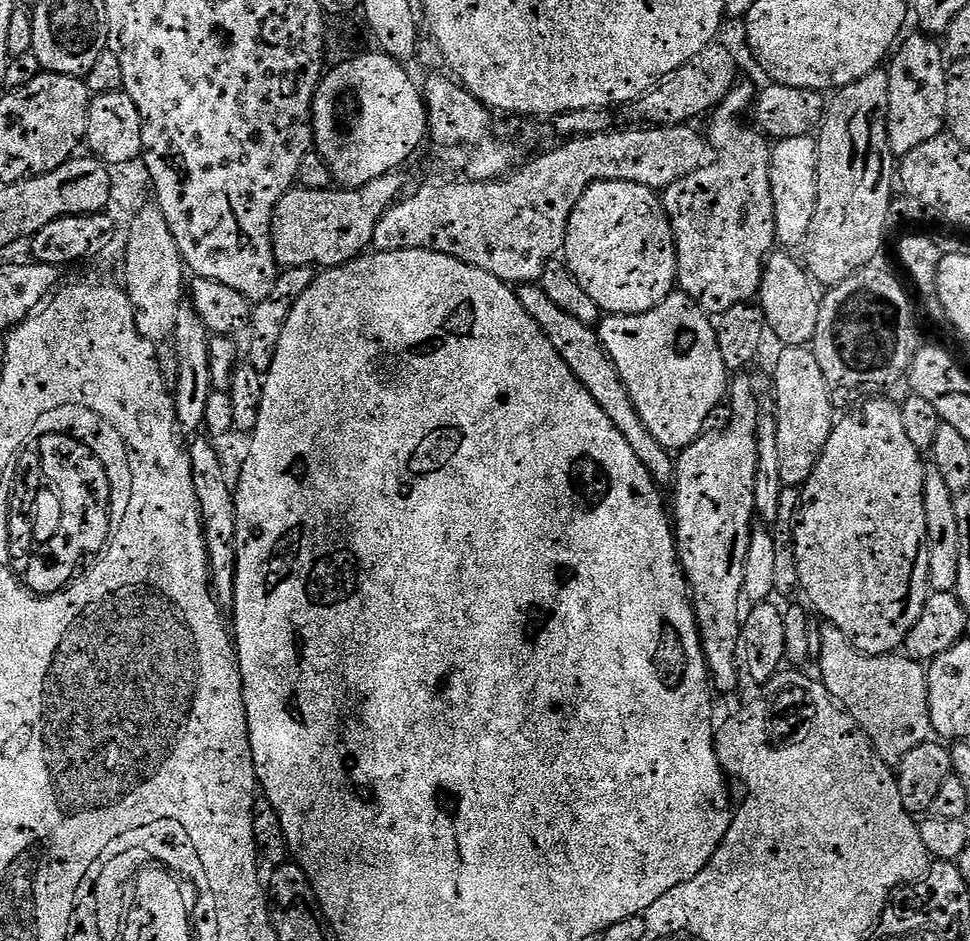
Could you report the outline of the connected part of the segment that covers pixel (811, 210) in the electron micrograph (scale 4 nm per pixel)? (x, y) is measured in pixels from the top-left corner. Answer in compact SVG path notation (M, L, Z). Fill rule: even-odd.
M808 135L798 138L786 138L785 140L777 140L771 145L772 149L772 165L770 166L770 190L774 198L774 218L776 219L776 238L781 245L785 244L785 249L796 250L803 245L804 241L808 239L808 231L814 222L814 214L818 206L818 154L820 153L820 145L815 135Z

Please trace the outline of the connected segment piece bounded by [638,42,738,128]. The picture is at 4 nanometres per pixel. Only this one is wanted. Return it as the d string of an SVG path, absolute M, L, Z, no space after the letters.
M713 42L709 48L702 50L702 54L679 68L667 86L657 88L639 101L638 109L640 108L641 114L648 119L649 125L662 128L688 126L696 122L692 120L698 119L699 116L707 117L719 107L737 83L736 60L732 57L731 50L723 48L720 42Z

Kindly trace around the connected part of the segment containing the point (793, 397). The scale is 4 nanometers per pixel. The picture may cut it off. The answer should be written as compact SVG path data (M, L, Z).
M811 347L784 348L781 353L776 360L776 377L772 380L776 387L774 415L777 422L779 469L784 485L796 490L808 483L820 455L824 453L832 433L834 405L822 374L822 366L818 366L818 358Z

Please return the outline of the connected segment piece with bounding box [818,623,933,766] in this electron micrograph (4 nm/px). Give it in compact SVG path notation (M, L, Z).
M825 623L821 627L822 652L818 659L819 679L833 700L856 719L858 726L868 736L872 748L880 755L882 762L898 766L907 754L926 743L933 735L930 718L930 698L928 697L928 674L925 665L911 660L907 654L889 654L886 656L865 656L833 624Z

